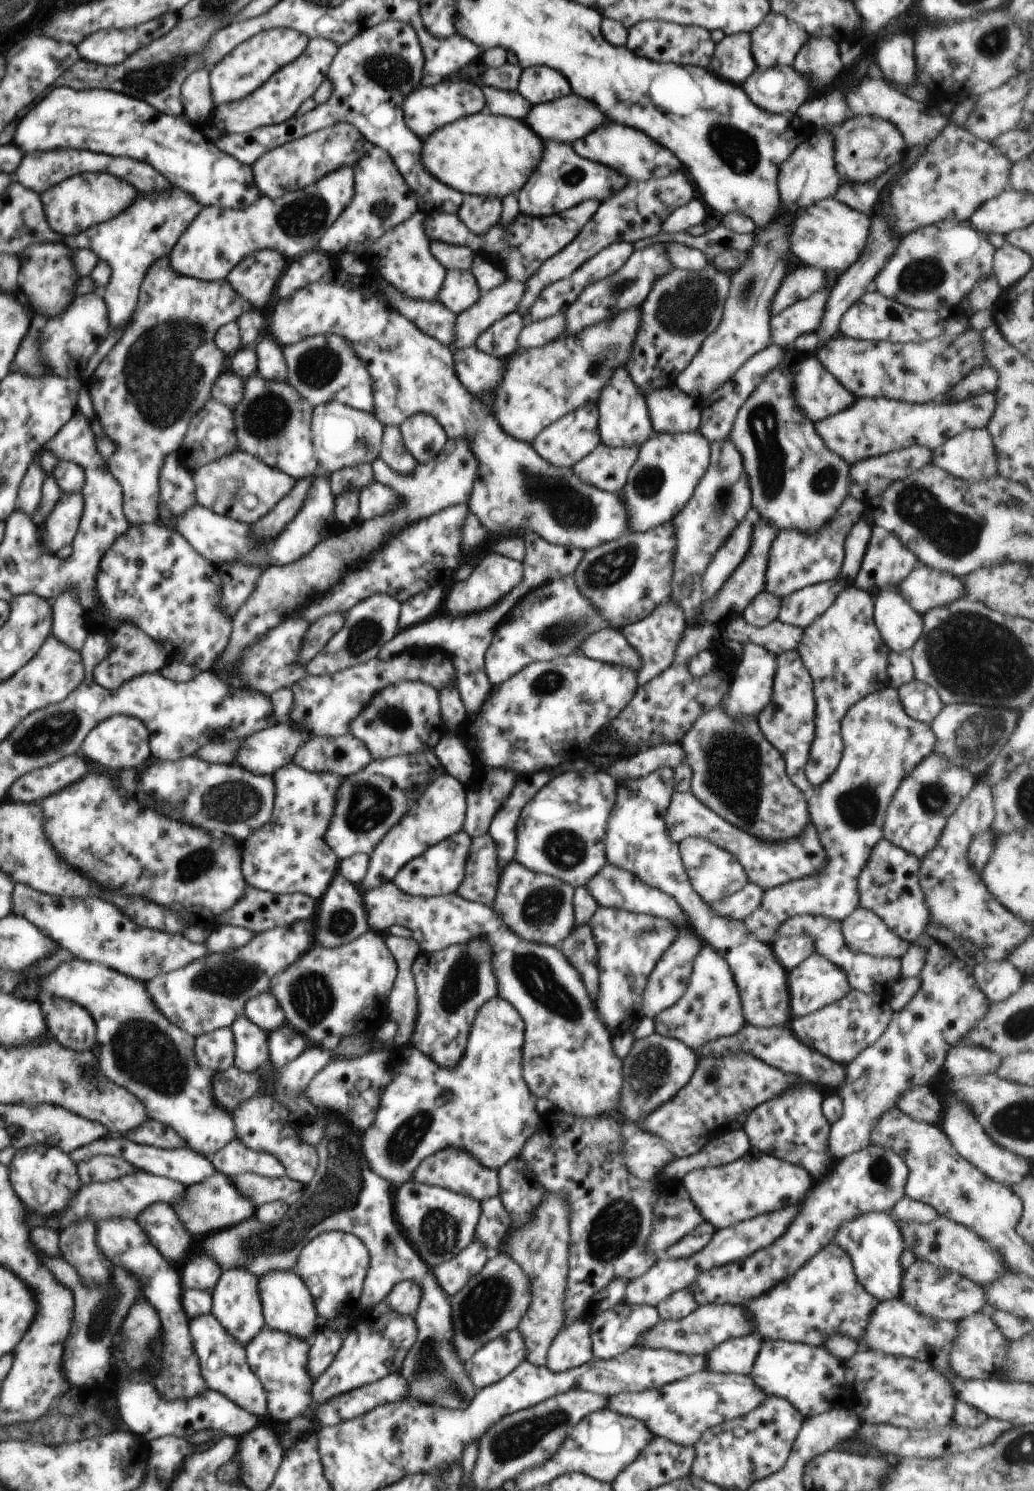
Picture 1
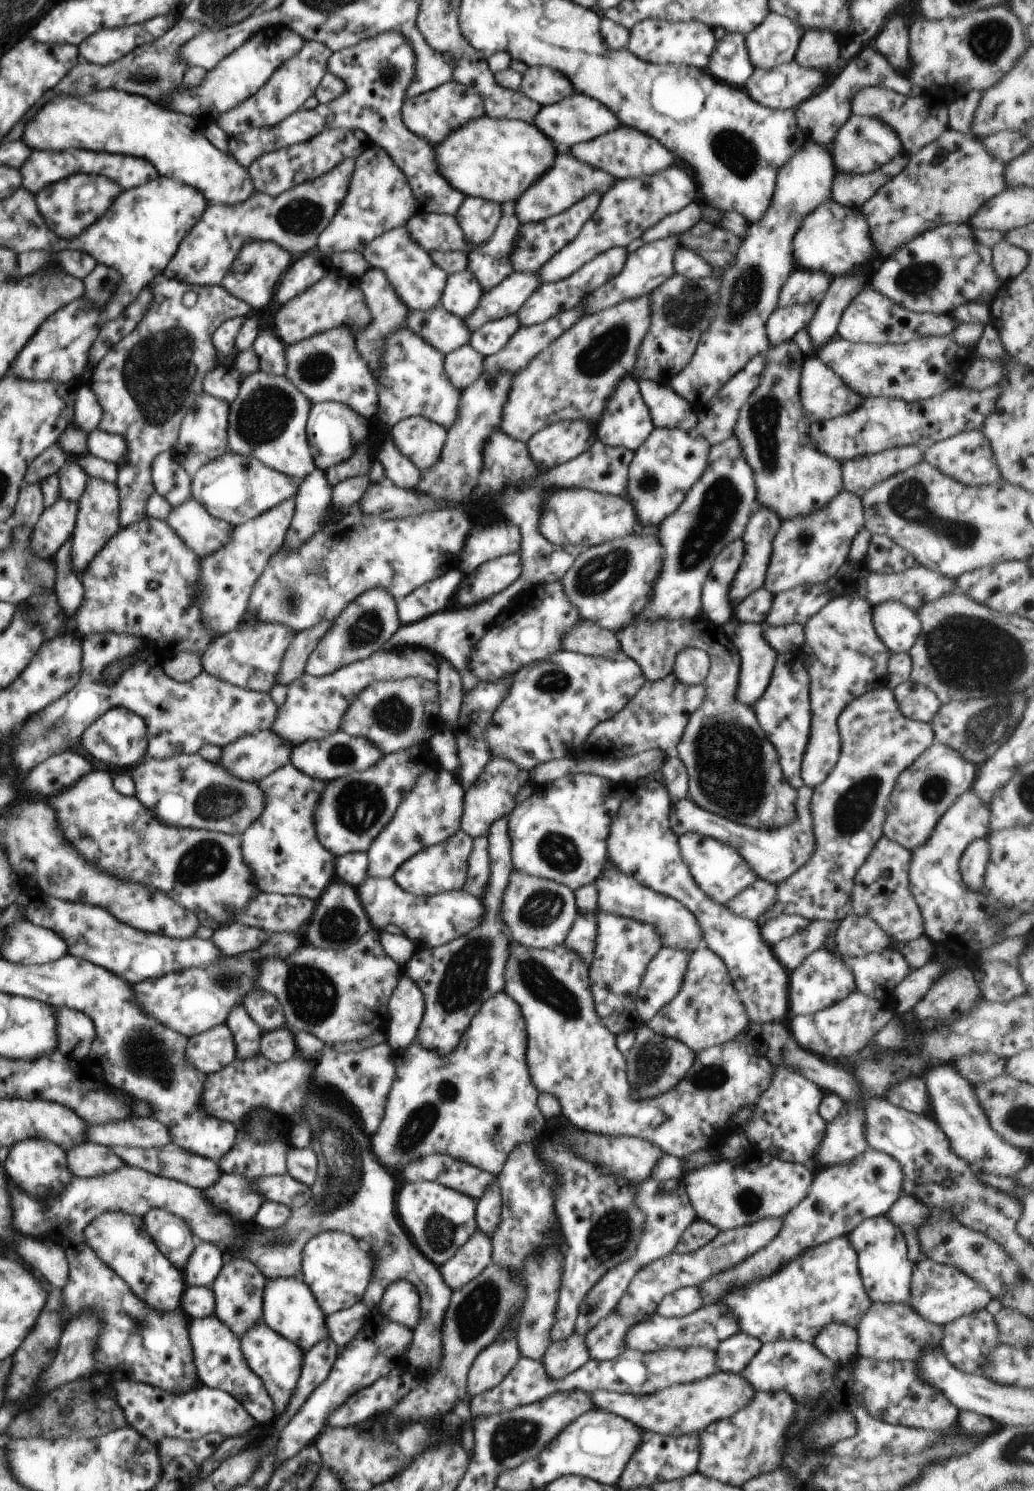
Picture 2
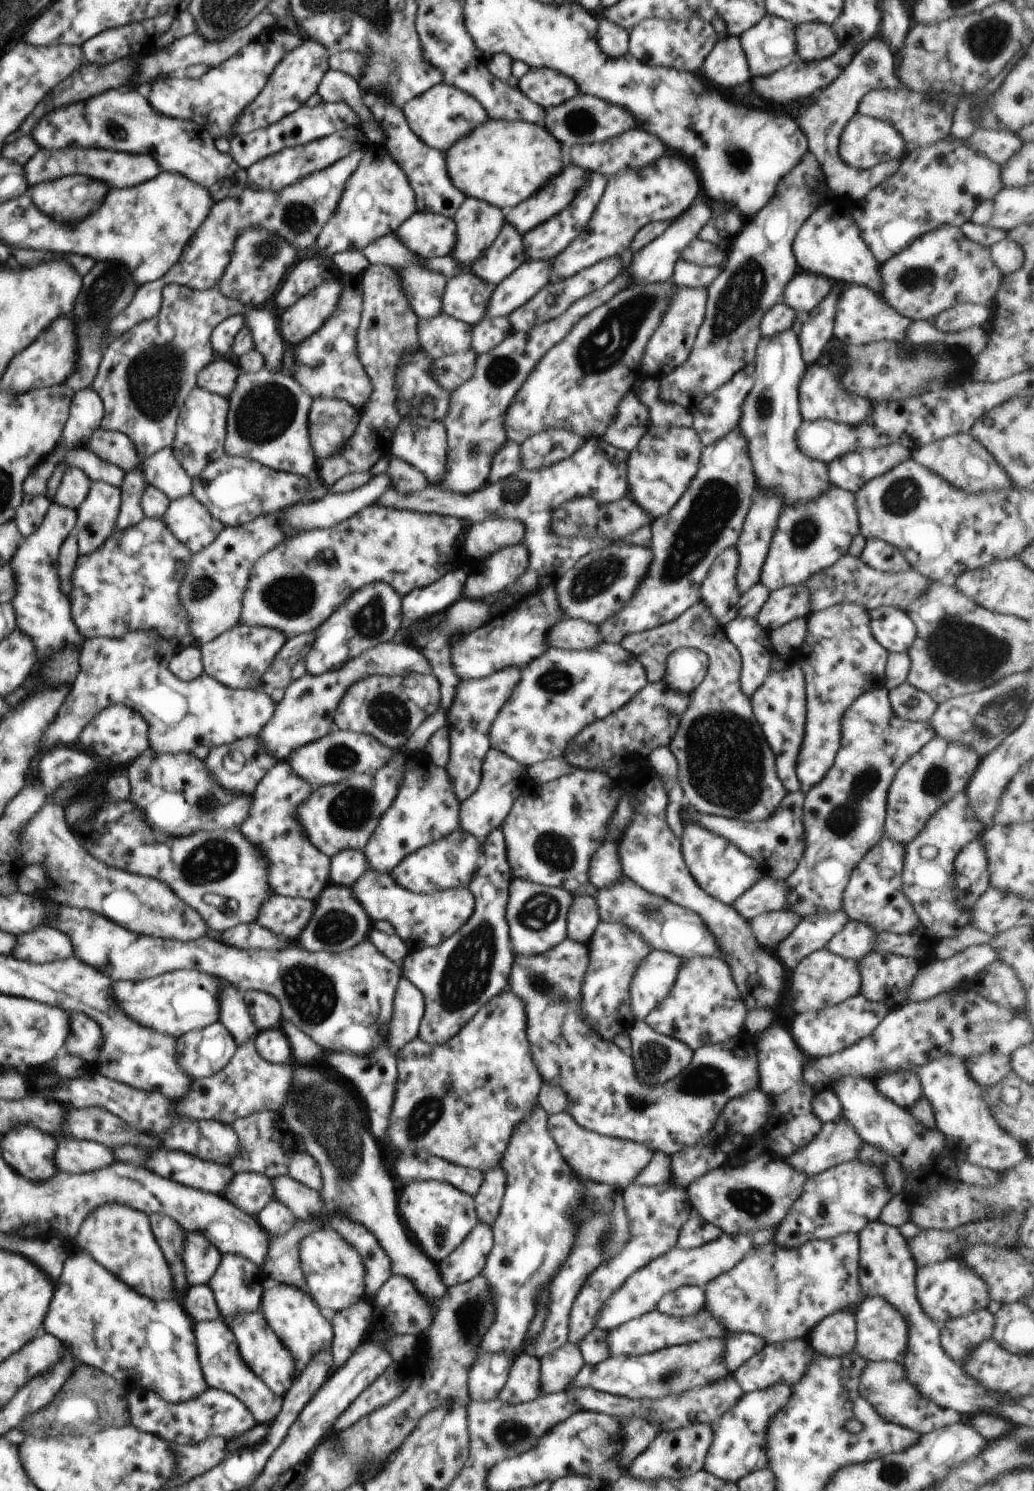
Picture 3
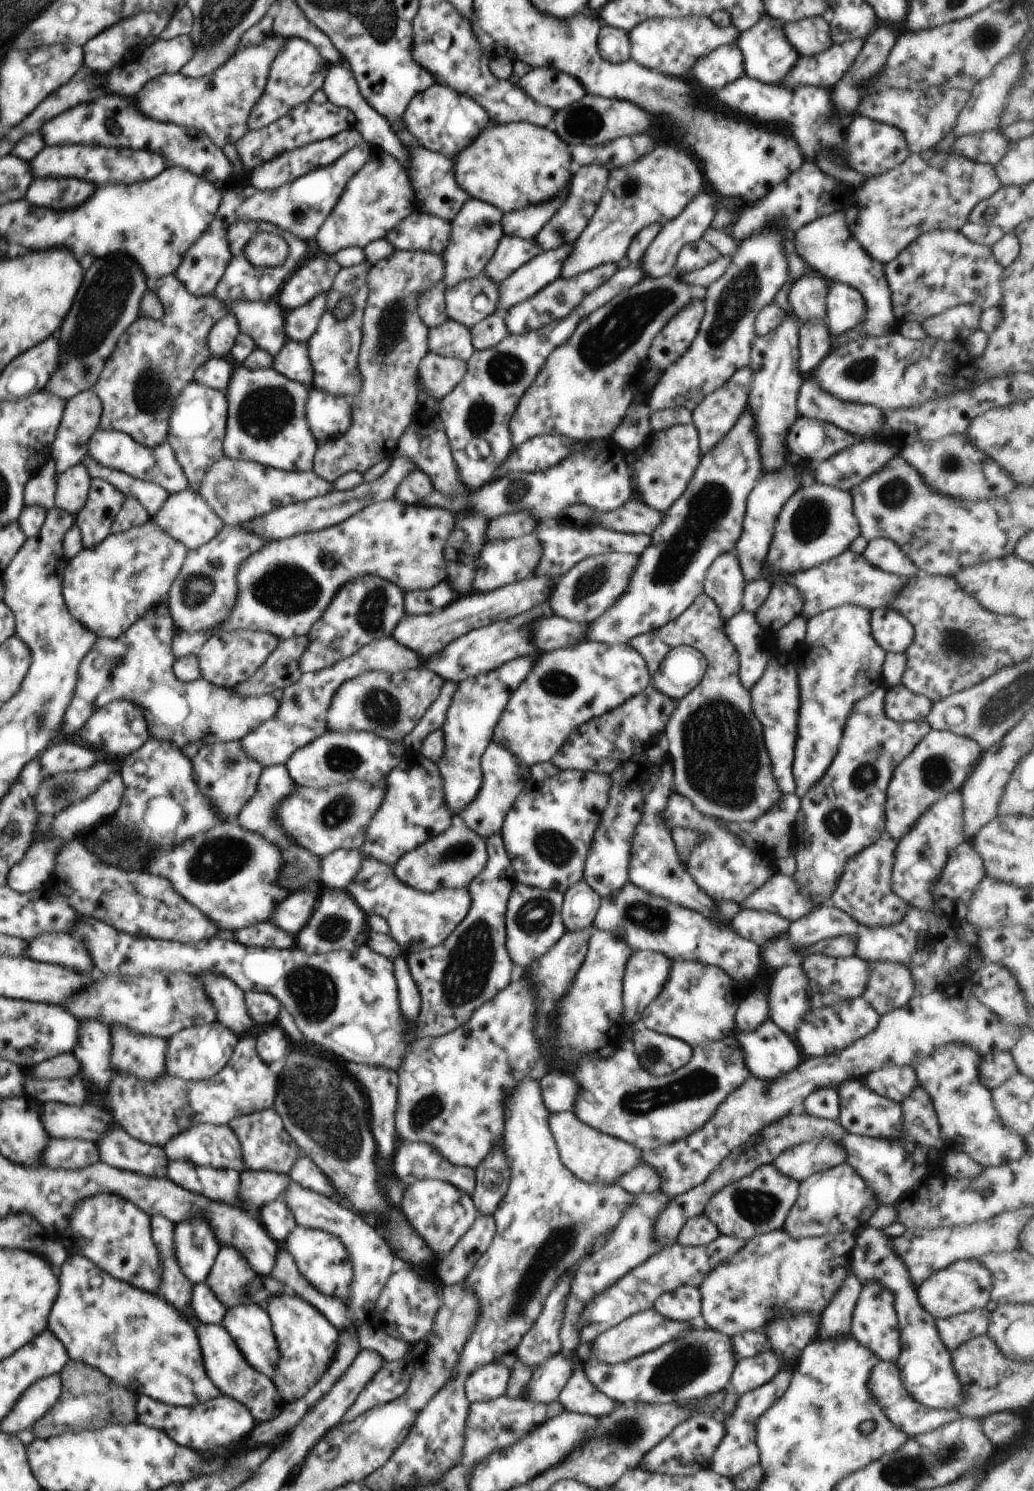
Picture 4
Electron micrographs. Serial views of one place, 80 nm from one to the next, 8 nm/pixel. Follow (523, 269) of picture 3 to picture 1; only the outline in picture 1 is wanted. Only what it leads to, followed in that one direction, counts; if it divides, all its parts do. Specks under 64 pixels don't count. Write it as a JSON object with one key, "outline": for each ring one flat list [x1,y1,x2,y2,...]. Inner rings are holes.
{"outline":[[506,278,501,285,482,294,470,308,458,313,452,351,474,347,481,332,517,310,525,289,525,283]]}

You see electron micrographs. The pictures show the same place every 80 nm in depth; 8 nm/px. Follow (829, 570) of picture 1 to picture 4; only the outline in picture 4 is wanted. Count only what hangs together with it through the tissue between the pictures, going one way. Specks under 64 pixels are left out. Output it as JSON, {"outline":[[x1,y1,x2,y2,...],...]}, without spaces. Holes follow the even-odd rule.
{"outline":[[818,482,804,484,786,501,778,515,765,564,778,575,793,575,836,558,860,534,850,492]]}

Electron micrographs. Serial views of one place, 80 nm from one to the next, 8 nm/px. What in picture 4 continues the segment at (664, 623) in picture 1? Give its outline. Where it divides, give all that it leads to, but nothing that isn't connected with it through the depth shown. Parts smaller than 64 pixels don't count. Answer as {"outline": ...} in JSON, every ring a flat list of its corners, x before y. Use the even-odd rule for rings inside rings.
{"outline":[[704,593,699,594,694,602,680,615,675,618,672,622,666,623,663,627,651,630,649,633,644,635,638,635,631,638,626,644,630,645,634,650,637,650,647,664,649,674,652,676,660,666,663,658,666,658,666,654,670,652,674,647,680,645,688,645,697,648,707,660,707,669,703,674,702,680,698,683,697,687,694,687,686,696,683,696,676,707,676,710,670,715,670,720,667,720,664,732,664,745,668,750,668,756,670,756,670,763,673,765,673,782,676,792,685,796,693,805,698,812,713,817,722,822,732,822,732,823,747,823,756,821,763,814,766,814,774,803,780,798,782,794,781,788,778,786,777,780,773,775,773,768,771,765,771,758,767,748,765,747,765,740,763,739,763,728,760,721,754,716,754,711,751,705,751,692,742,686,739,679,739,658,737,650,734,645,730,642,730,639,725,633,725,622,720,616,720,611,718,610,717,604]]}

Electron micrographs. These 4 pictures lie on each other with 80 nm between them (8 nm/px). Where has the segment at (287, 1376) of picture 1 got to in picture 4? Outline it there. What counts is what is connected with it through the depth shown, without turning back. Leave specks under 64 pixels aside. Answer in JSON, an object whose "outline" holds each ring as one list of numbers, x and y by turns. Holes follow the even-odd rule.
{"outline":[[256,1304,232,1307,227,1310,221,1325,237,1342,238,1348,250,1366,253,1366,260,1374,272,1379,279,1361,279,1348,271,1327,270,1317,264,1307]]}

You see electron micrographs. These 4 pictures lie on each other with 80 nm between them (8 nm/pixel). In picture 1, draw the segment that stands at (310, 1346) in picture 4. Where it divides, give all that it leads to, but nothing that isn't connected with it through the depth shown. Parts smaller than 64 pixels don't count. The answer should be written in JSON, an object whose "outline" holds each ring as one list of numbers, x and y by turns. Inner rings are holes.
{"outline":[[276,1269,258,1277,258,1294,266,1326,312,1341,318,1332,318,1314,305,1282,293,1271]]}

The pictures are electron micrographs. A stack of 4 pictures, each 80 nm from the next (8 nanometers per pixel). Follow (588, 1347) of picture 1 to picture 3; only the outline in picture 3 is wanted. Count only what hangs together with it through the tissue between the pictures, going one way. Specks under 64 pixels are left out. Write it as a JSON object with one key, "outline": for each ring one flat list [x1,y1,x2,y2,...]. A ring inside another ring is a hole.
{"outline":[[566,1342,540,1360,540,1390,542,1395,566,1391,572,1378,585,1366,577,1344]]}

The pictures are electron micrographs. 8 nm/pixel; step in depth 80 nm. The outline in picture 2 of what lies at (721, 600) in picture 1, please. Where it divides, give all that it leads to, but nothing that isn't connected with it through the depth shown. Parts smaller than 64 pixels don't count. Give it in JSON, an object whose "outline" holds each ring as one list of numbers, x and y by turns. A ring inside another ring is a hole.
{"outline":[[760,506,753,516,750,516,748,525,745,526,745,532,742,536,744,542,744,556,733,585,730,586,730,601,732,602,732,609,736,608,746,596,750,596,752,592,764,587,764,580,766,577,766,570,768,562,770,561,770,554,772,554,772,546,774,538,778,535,781,526,781,519,778,514,766,506]]}

